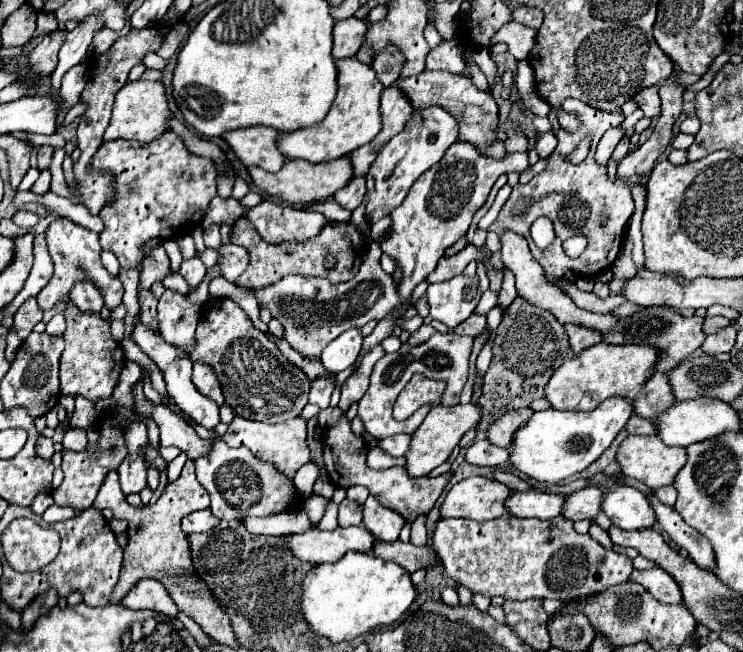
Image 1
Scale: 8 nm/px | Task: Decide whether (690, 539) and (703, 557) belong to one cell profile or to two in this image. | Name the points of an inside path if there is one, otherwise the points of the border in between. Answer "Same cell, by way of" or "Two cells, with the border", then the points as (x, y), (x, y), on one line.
Same cell, by way of (695, 550)

